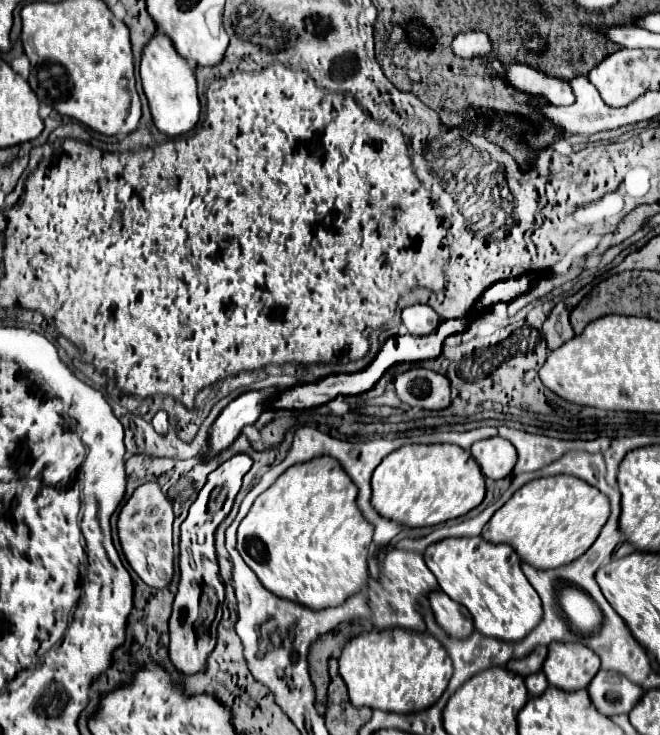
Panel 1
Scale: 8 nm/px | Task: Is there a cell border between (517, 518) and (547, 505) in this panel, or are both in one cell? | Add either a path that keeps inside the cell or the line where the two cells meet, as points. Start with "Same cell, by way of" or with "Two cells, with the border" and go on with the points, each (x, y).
Same cell, by way of (522, 513)

